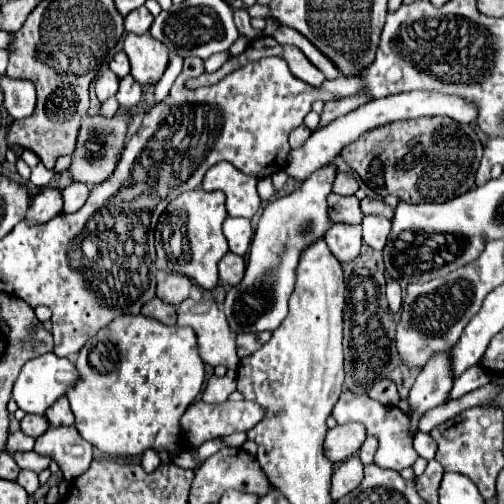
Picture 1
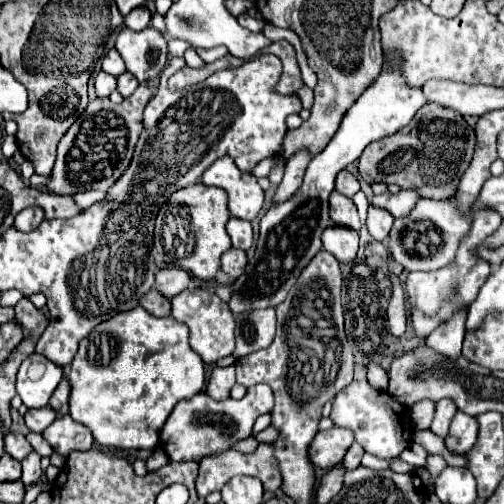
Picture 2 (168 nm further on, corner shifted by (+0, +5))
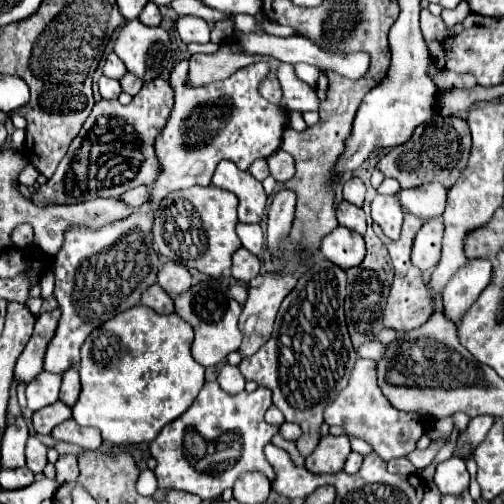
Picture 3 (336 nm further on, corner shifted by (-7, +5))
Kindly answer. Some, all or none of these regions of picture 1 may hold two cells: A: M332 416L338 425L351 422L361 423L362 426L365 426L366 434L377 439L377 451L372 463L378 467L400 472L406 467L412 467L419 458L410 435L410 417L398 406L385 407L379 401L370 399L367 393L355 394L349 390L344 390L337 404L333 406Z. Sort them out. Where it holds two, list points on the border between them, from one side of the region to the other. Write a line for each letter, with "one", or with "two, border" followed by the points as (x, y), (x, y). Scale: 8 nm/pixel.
A: one

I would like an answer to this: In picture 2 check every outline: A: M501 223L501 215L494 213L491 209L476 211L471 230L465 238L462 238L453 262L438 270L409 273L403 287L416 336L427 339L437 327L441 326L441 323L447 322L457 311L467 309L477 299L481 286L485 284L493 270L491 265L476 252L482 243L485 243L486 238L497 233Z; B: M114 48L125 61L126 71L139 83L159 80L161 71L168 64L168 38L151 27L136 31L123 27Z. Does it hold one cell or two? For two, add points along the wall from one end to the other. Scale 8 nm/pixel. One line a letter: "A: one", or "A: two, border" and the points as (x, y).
A: one
B: one

